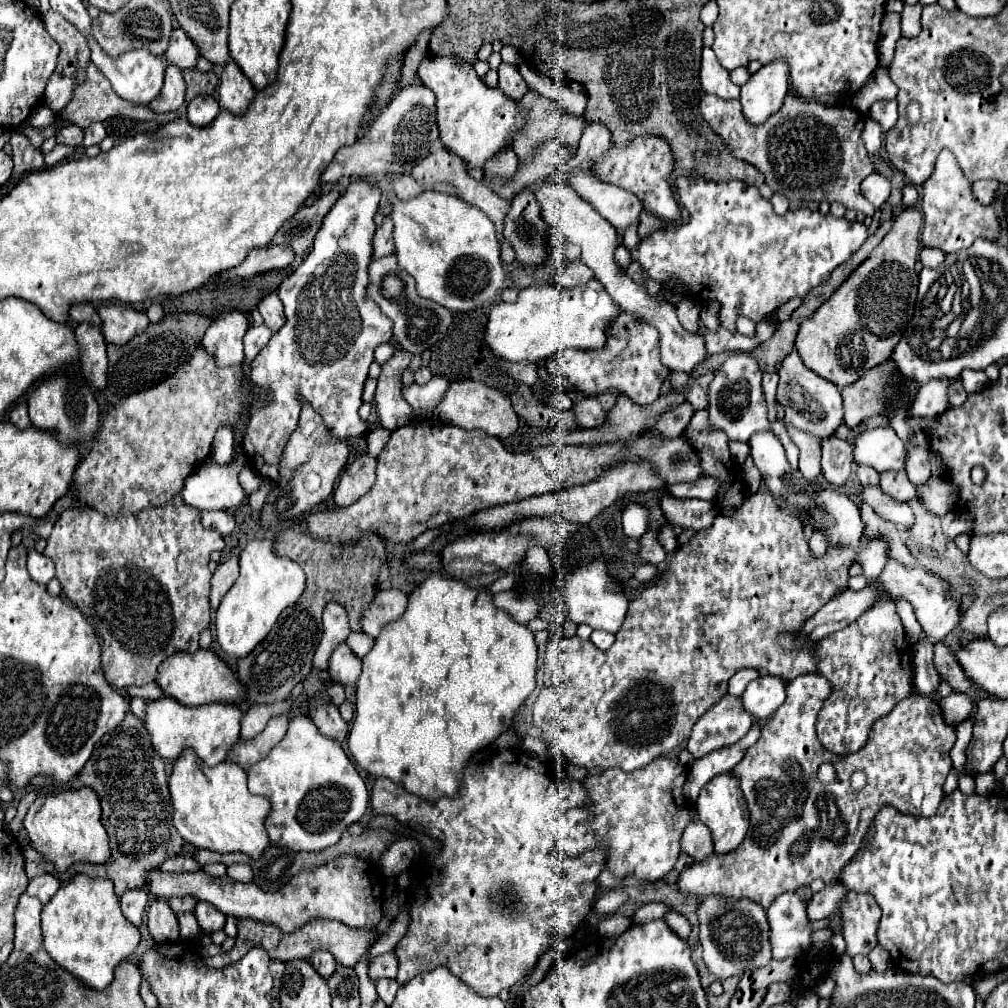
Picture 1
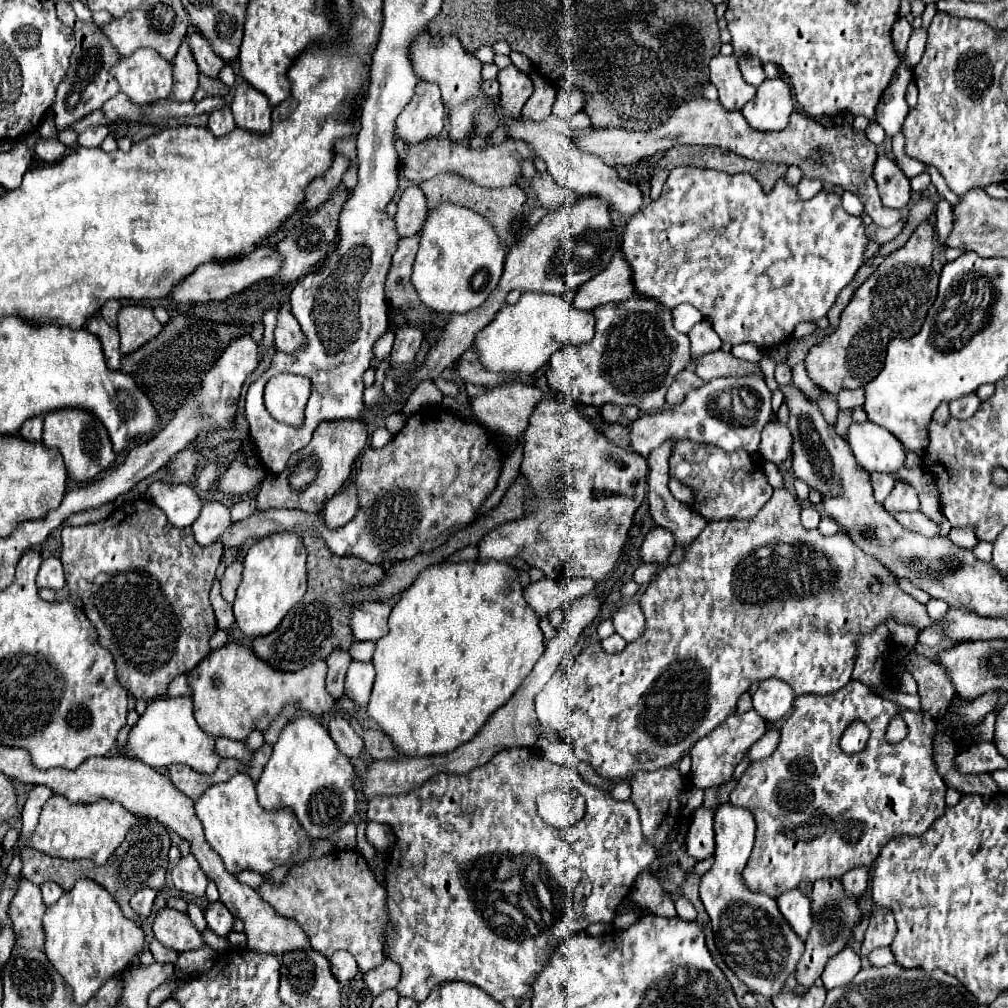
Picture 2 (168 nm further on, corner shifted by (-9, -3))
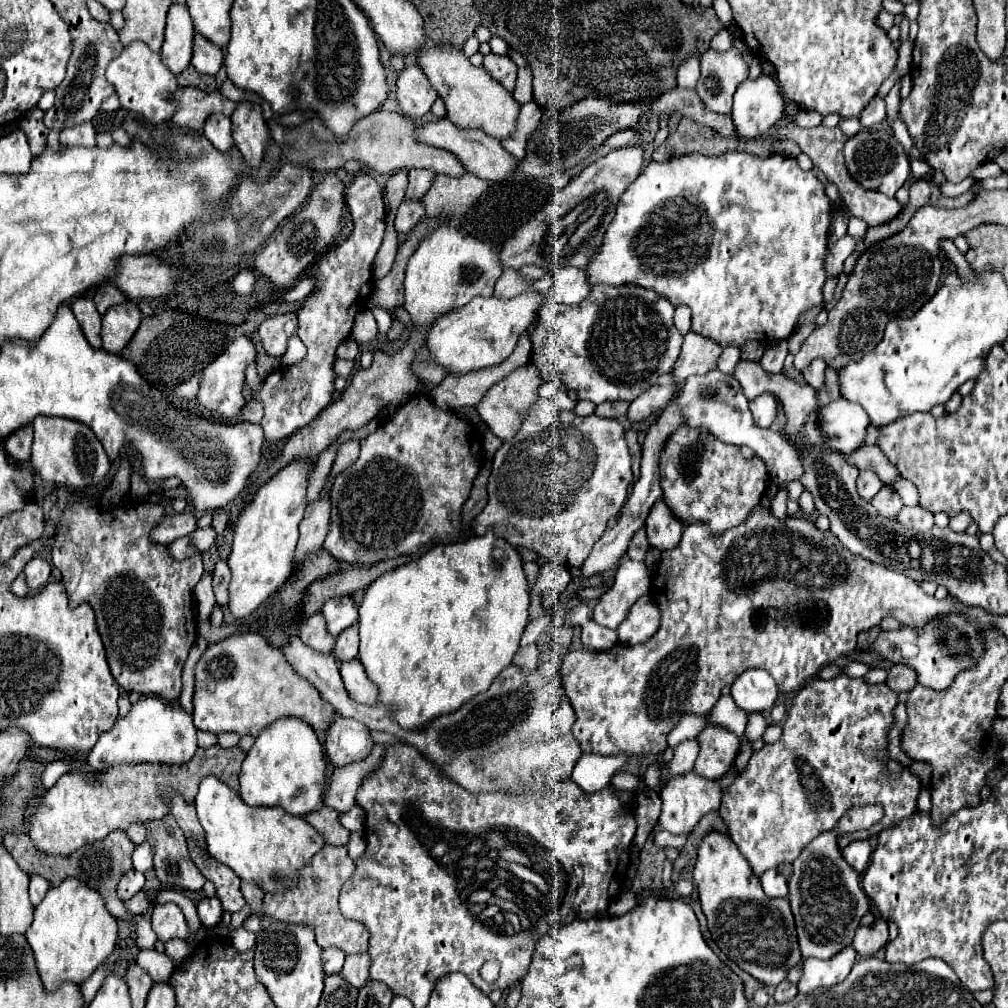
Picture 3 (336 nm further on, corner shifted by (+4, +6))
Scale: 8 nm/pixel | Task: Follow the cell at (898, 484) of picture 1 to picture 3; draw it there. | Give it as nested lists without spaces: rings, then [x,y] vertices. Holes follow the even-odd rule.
[[[884,485],[884,487],[872,497],[870,503],[872,503],[872,507],[874,507],[882,517],[888,517],[888,519],[894,519],[896,513],[900,513],[900,509],[904,507],[900,495],[898,495],[892,487],[888,487],[888,485]]]

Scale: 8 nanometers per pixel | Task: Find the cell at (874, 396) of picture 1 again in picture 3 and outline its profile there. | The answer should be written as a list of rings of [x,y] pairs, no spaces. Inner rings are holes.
[[[816,359],[816,361],[812,361],[812,365],[810,365],[808,369],[804,369],[804,379],[806,379],[816,391],[820,391],[820,389],[824,387],[824,371],[826,371],[824,361]]]

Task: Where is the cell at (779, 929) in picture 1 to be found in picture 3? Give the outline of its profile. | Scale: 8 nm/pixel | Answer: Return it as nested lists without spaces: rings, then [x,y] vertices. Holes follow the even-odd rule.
[[[776,869],[764,873],[760,877],[760,881],[762,881],[762,889],[764,889],[764,893],[768,893],[768,897],[784,897],[784,899],[788,899],[788,883]]]

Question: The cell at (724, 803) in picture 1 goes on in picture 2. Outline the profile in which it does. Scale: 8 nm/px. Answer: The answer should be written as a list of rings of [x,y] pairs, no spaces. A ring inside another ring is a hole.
[[[723,804],[715,812],[715,862],[701,878],[701,902],[711,918],[715,944],[723,954],[727,966],[755,992],[775,996],[783,990],[785,980],[795,972],[805,942],[793,934],[785,922],[777,902],[767,894],[751,892],[743,886],[743,870],[749,860],[755,840],[753,814],[745,808]]]

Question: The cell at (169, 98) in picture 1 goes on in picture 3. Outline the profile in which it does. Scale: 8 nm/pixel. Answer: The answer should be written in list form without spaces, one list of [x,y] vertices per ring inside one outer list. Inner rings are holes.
[[[174,3],[168,13],[166,37],[160,51],[164,65],[174,75],[180,75],[190,65],[192,37],[194,37],[194,27],[192,27],[192,19],[188,15],[186,5]]]

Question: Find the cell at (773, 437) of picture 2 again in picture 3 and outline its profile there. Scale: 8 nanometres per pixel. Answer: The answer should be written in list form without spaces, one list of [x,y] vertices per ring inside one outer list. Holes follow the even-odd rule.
[[[764,393],[750,403],[750,411],[752,411],[758,427],[770,427],[776,413],[778,413],[778,405],[776,405],[776,399],[770,393]]]

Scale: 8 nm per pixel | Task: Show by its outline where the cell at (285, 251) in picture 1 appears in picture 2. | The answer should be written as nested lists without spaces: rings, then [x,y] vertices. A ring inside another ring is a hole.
[[[255,248],[251,254],[241,256],[237,260],[223,260],[223,262],[209,262],[209,264],[201,264],[193,274],[189,274],[189,278],[177,282],[177,286],[173,286],[169,300],[177,302],[177,304],[187,304],[187,302],[211,302],[211,300],[225,300],[231,294],[241,292],[243,288],[263,280],[263,278],[273,278],[277,276],[281,268],[281,256],[277,250],[273,248]]]

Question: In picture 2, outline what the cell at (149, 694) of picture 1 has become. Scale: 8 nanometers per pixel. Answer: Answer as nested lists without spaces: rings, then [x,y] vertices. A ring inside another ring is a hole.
[[[183,674],[183,676],[177,676],[177,678],[169,684],[169,696],[183,696],[183,694],[191,696],[191,686],[189,686],[185,674]]]

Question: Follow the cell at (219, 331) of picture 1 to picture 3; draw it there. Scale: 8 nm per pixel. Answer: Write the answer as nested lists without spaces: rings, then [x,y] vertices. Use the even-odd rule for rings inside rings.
[[[236,337],[224,353],[220,353],[204,371],[200,377],[200,389],[194,397],[194,409],[192,405],[188,407],[188,411],[192,413],[200,413],[206,419],[232,419],[234,415],[240,413],[242,405],[244,405],[244,397],[242,397],[242,385],[244,385],[244,371],[246,365],[256,357],[256,349],[254,345],[246,339],[246,337]]]

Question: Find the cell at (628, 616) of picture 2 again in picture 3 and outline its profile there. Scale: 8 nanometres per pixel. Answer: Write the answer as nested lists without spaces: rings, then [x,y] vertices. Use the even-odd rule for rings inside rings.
[[[650,595],[638,597],[636,603],[628,609],[624,621],[618,625],[618,639],[628,645],[644,643],[658,629],[658,609]]]

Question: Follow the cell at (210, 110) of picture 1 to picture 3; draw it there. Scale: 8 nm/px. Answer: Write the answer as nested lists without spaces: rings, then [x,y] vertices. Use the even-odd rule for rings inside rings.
[[[212,113],[204,121],[204,131],[202,133],[220,151],[228,151],[234,145],[232,135],[230,135],[230,119],[224,113]]]

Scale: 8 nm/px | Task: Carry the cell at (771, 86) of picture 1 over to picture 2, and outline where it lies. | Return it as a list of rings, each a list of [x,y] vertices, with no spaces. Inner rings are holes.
[[[773,78],[765,80],[755,98],[741,110],[749,126],[759,132],[783,130],[789,124],[789,116],[795,110],[791,88],[785,80]]]

